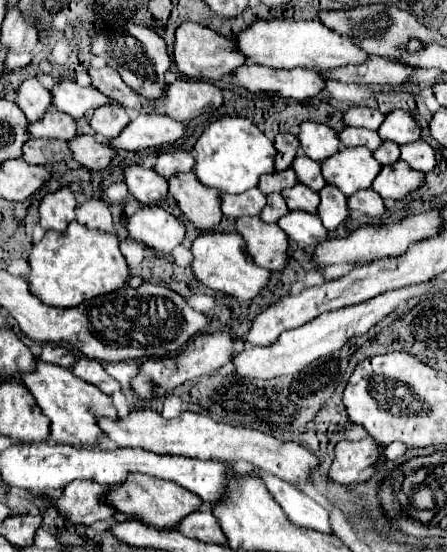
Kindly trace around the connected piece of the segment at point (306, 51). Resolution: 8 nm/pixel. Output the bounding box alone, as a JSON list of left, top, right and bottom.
[235,19,371,69]

